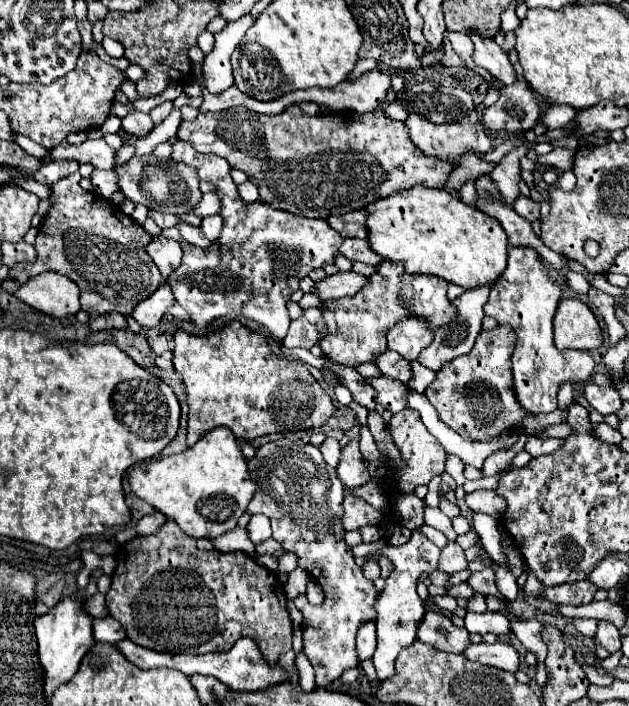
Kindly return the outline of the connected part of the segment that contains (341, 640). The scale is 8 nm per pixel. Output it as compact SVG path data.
M278 439L272 443L266 443L256 451L252 459L248 459L248 473L250 479L256 483L254 499L248 505L248 513L256 515L262 513L272 523L272 539L282 543L286 551L292 551L298 555L298 565L308 571L308 575L320 583L324 591L324 603L312 605L306 596L300 595L294 599L296 607L304 613L304 653L308 655L314 671L316 671L316 687L328 687L332 681L336 681L346 669L358 667L358 653L356 653L356 631L364 621L372 621L376 617L374 603L376 595L380 591L374 587L370 579L364 577L362 567L354 563L352 549L344 541L344 527L342 527L342 501L344 501L344 487L334 471L330 467L320 449L292 439Z

